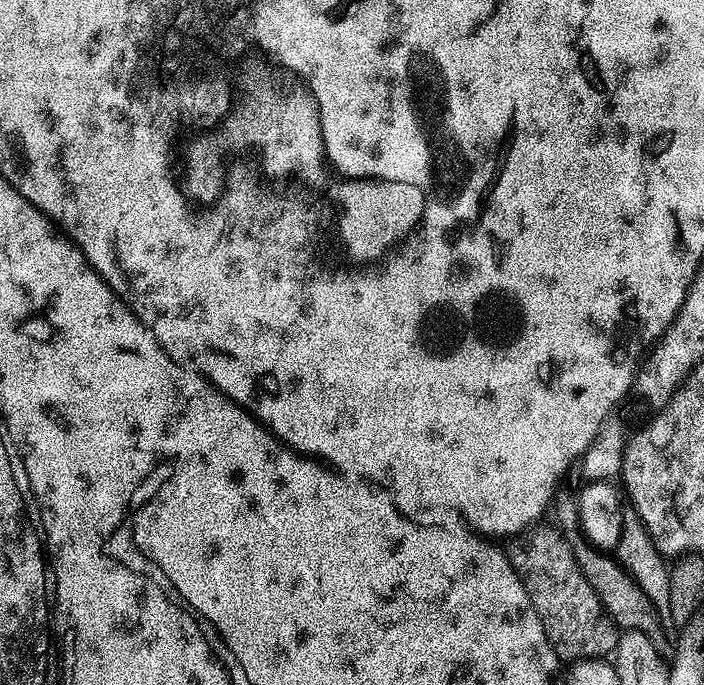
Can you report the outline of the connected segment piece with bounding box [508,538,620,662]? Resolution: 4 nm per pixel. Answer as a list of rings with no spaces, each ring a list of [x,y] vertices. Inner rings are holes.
[[[563,538],[557,540],[557,544],[549,552],[514,552],[512,550],[508,552],[508,560],[526,586],[526,594],[542,622],[542,630],[546,630],[546,638],[561,661],[575,662],[611,657],[615,653],[616,643],[620,637],[618,626],[605,612],[594,586],[586,582],[586,574],[582,574],[568,541]]]

